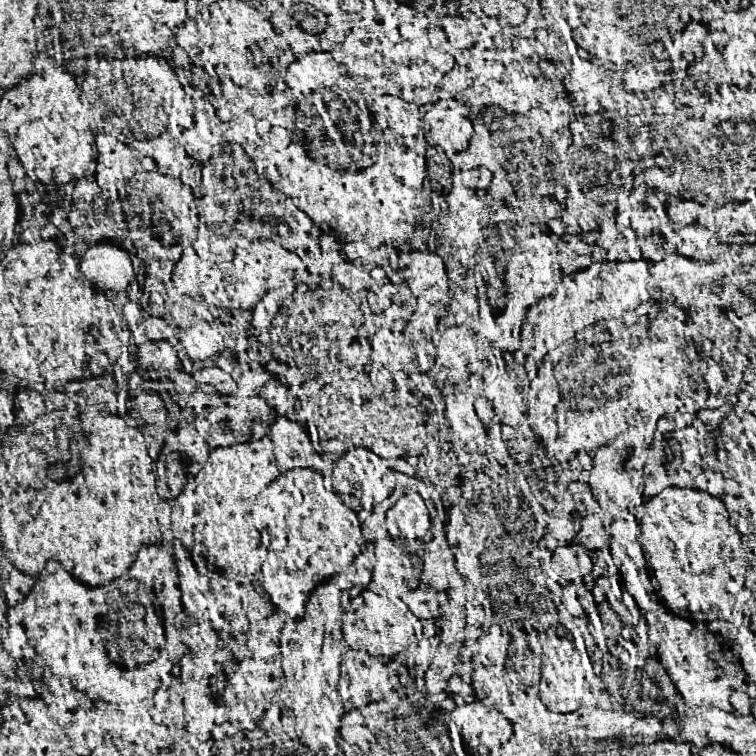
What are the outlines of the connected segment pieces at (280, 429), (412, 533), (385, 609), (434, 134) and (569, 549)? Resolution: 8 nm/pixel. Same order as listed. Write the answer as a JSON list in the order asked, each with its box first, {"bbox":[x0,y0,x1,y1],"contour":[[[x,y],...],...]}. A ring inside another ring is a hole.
[{"bbox":[271,415,311,471],"contour":[[[279,415],[271,429],[271,441],[275,445],[277,465],[281,471],[291,467],[309,467],[311,441],[301,423]]]},{"bbox":[387,493,429,539],"contour":[[[407,493],[387,511],[387,527],[393,539],[421,539],[429,527],[429,505],[417,493]]]},{"bbox":[345,591,413,657],"contour":[[[363,591],[361,595],[351,599],[345,611],[345,623],[347,623],[349,645],[373,657],[401,655],[413,641],[413,615],[403,607],[403,603],[401,601],[393,603],[371,591]]]},{"bbox":[425,99,473,155],"contour":[[[439,99],[425,115],[431,141],[447,155],[463,153],[473,135],[473,125],[467,109],[453,99]]]},{"bbox":[549,543,593,585],"contour":[[[565,543],[565,545],[557,545],[551,551],[549,575],[557,585],[563,585],[573,579],[581,579],[587,573],[591,573],[591,569],[593,569],[593,561],[579,545]]]}]

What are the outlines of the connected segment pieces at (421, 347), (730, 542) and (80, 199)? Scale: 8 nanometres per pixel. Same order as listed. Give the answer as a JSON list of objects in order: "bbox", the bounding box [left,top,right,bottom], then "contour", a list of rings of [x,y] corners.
[{"bbox":[413,340,435,371],"contour":[[[423,340],[421,343],[415,345],[415,357],[413,357],[413,365],[419,369],[419,371],[429,371],[435,363],[435,348],[434,346]]]},{"bbox":[635,487,747,613],"contour":[[[665,487],[665,491],[641,501],[635,509],[635,521],[669,609],[707,613],[735,603],[735,593],[743,587],[747,569],[741,533],[733,527],[719,497],[693,487]]]},{"bbox":[73,175,97,211],"contour":[[[83,175],[83,177],[77,179],[77,185],[75,185],[73,195],[75,195],[77,209],[79,211],[85,211],[93,203],[93,199],[97,197],[97,183],[91,177],[85,177]]]}]

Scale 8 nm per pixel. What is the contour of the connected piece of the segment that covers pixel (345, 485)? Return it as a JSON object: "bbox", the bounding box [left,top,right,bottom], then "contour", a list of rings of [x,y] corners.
{"bbox":[325,447,395,513],"contour":[[[355,447],[351,451],[347,451],[341,459],[337,459],[325,473],[325,485],[335,495],[339,495],[345,501],[345,505],[351,507],[355,513],[383,503],[385,499],[391,497],[391,493],[395,489],[393,473],[387,467],[387,461],[379,455],[375,455],[373,451],[363,449],[363,447]]]}

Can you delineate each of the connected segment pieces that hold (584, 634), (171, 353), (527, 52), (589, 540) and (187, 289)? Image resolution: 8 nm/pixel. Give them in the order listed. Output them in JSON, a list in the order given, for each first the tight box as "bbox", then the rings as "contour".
[{"bbox":[565,617,597,653],"contour":[[[569,617],[565,621],[565,627],[567,631],[571,633],[571,639],[575,643],[575,647],[581,651],[581,653],[593,653],[597,647],[587,631],[587,621],[581,619],[581,617]]]},{"bbox":[139,341,179,369],"contour":[[[147,341],[139,345],[139,363],[153,365],[155,369],[177,369],[179,353],[167,341]]]},{"bbox":[513,39,535,57],"contour":[[[513,39],[513,47],[515,47],[515,51],[517,53],[521,53],[521,55],[525,55],[525,57],[531,57],[531,55],[535,55],[535,43],[533,43],[533,39]]]},{"bbox":[579,515,609,551],"contour":[[[585,515],[579,521],[579,541],[583,543],[583,547],[597,551],[597,549],[607,549],[609,545],[609,535],[603,527],[603,521],[597,515]]]},{"bbox":[169,245,199,299],"contour":[[[191,245],[185,247],[179,261],[173,265],[173,271],[169,277],[169,287],[173,287],[175,291],[181,291],[181,295],[185,295],[185,299],[189,299],[193,295],[197,261],[199,261],[199,257],[197,257],[195,249]]]}]

